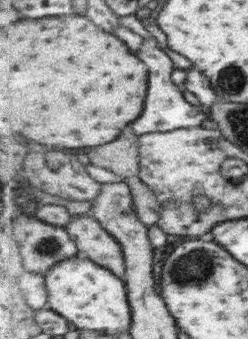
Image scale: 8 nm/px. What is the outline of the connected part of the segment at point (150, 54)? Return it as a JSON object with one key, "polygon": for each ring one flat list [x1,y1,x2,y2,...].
{"polygon":[[152,36,143,42,139,56,153,68,151,90,149,90,149,96,147,96,147,102,145,102,145,116,141,116,141,120,135,122,135,130,139,134,200,127,205,120,210,118,208,108,203,104,191,104,185,97,185,93,180,90,180,86,173,82,175,62,171,60,171,56,165,50,161,49,156,38]]}

